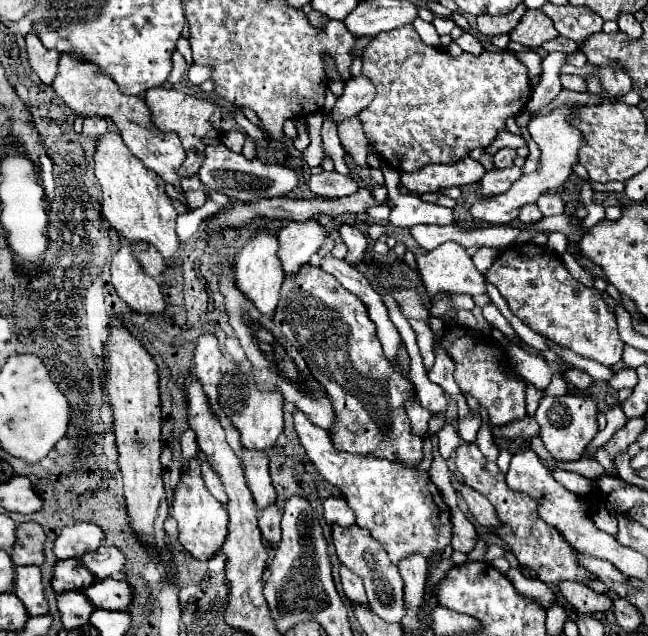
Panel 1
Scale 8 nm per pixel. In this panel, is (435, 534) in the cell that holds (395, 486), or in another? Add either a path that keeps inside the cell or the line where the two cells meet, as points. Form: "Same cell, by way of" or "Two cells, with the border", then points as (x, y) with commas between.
Same cell, by way of (416, 506)

